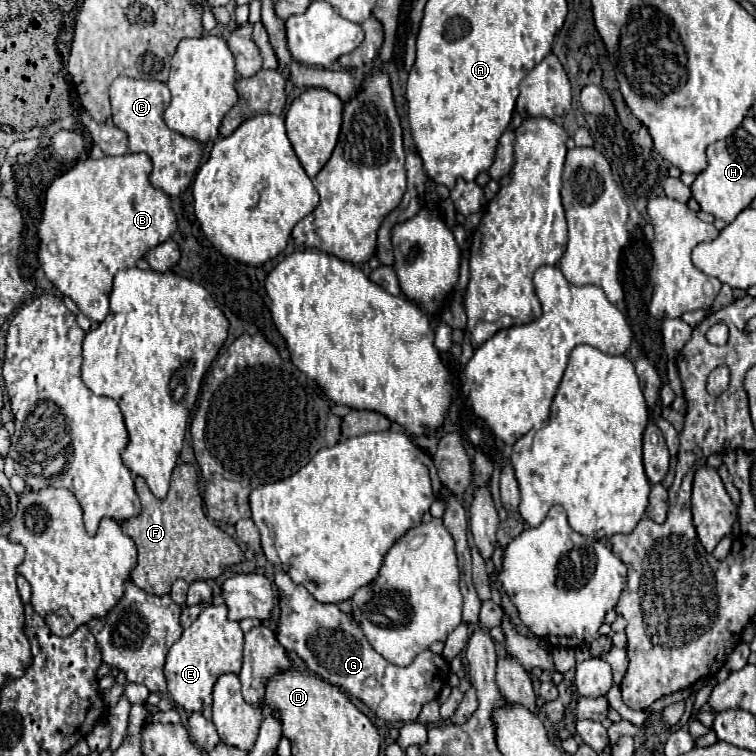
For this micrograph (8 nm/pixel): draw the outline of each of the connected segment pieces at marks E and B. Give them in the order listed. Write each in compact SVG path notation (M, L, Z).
M209 604L199 614L199 618L183 630L181 638L171 646L167 658L165 658L165 680L167 680L167 692L171 700L185 708L187 712L199 712L207 706L211 706L211 690L219 676L229 672L241 670L241 658L243 658L243 632L239 628L239 622L231 622L227 618L227 606L215 606Z
M125 154L125 156L103 156L101 160L79 160L63 176L55 178L45 196L43 220L39 224L39 262L45 276L61 290L63 296L71 298L79 310L93 322L103 322L109 314L109 294L113 276L119 268L127 270L145 258L145 254L165 242L177 230L177 218L171 208L171 200L163 190L157 190L149 182L151 158L147 154Z

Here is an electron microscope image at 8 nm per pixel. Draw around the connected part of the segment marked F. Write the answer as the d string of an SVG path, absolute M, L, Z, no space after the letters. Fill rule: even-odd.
M179 464L175 468L171 490L165 500L153 498L145 480L139 476L135 478L135 488L143 510L137 518L129 518L127 522L123 522L121 528L135 542L139 552L139 560L131 574L131 582L147 594L169 594L171 584L177 578L189 584L195 580L217 578L225 568L245 560L245 554L235 544L235 540L223 530L219 530L215 524L211 524L205 516L195 466Z

